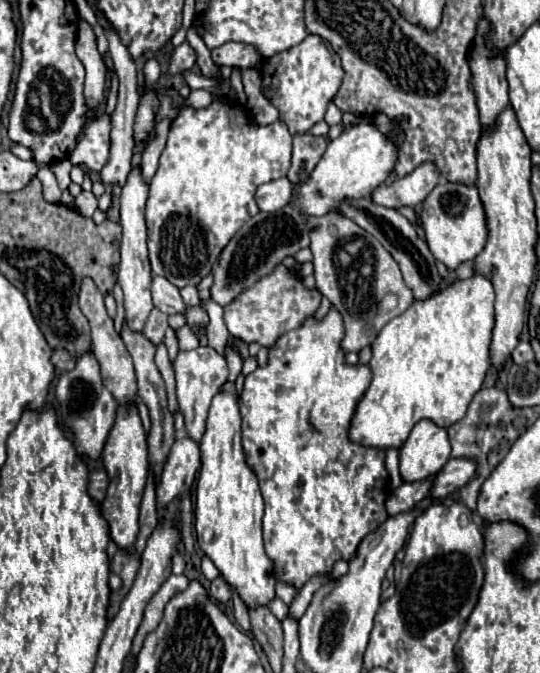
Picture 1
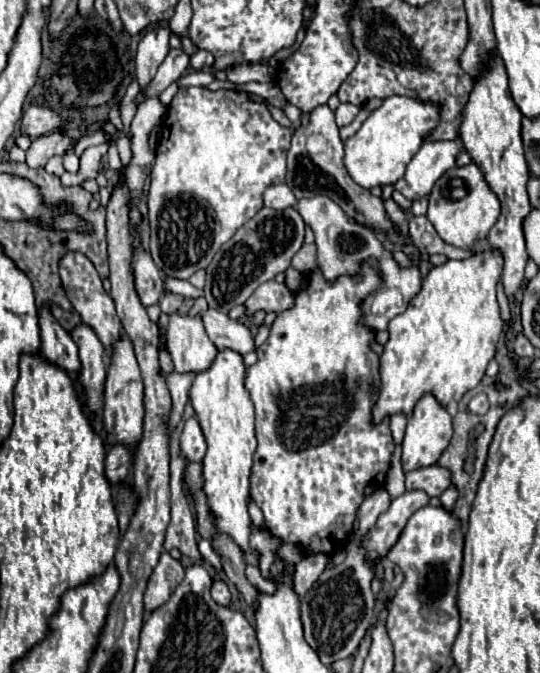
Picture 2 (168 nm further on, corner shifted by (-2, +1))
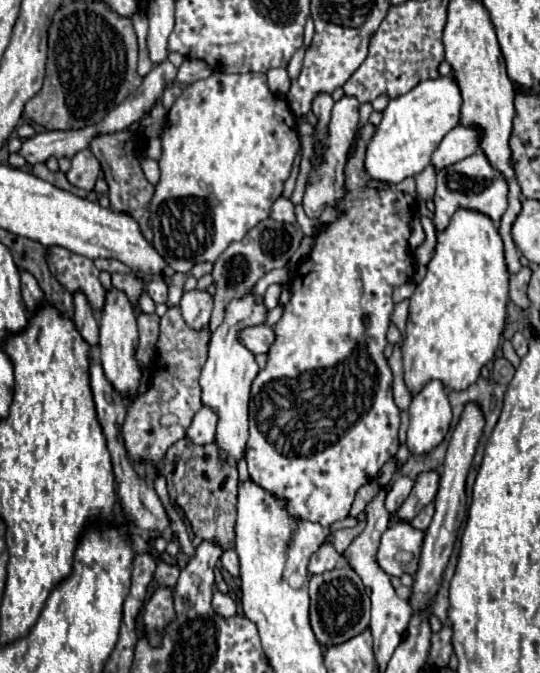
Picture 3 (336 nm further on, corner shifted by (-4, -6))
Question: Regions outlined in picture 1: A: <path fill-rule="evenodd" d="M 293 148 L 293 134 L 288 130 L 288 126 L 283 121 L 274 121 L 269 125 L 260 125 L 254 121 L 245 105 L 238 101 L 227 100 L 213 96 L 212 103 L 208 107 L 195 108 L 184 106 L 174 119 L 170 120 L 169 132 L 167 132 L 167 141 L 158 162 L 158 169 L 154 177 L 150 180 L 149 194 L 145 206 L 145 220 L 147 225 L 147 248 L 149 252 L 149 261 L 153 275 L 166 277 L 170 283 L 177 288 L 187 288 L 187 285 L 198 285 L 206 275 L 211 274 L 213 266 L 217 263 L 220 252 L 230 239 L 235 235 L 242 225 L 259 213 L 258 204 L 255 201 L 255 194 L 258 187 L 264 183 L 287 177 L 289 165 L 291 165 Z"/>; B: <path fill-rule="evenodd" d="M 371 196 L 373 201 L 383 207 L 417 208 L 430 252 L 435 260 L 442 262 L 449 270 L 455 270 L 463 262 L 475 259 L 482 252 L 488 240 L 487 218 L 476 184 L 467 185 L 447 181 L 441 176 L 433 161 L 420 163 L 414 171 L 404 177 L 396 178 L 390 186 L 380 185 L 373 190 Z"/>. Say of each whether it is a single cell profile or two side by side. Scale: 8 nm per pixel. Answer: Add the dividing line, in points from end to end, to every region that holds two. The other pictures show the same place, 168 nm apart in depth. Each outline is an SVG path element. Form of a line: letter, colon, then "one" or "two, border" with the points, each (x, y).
A: one
B: two, border (441, 176), (429, 192), (417, 208)

